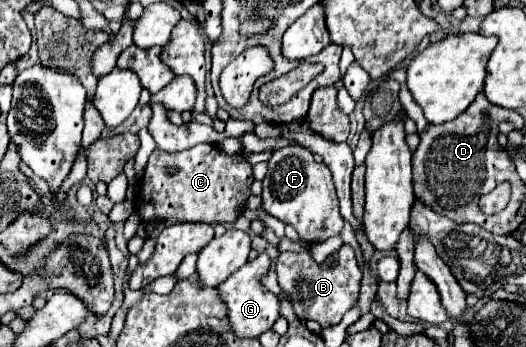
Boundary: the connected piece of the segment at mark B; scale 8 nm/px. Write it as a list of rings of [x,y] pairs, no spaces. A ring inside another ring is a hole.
[[[343,244],[337,252],[337,258],[339,260],[335,266],[321,266],[309,256],[309,252],[279,254],[275,266],[277,280],[279,286],[291,296],[293,310],[299,320],[317,320],[323,328],[333,326],[355,304],[359,282],[361,282],[361,268],[355,260],[353,248],[349,244]]]

